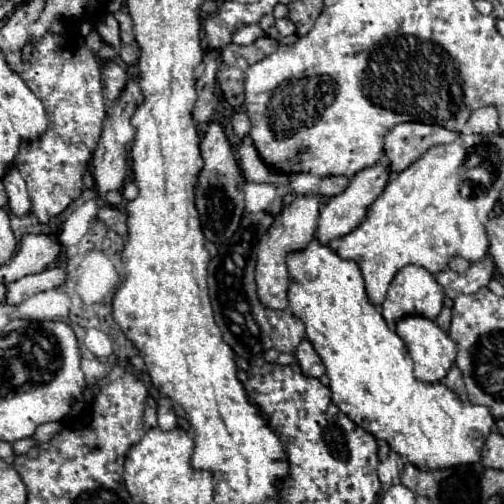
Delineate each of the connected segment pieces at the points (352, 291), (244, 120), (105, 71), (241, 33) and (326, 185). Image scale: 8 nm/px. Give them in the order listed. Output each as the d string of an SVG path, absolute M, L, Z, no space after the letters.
M311 240L305 248L293 250L287 256L289 292L287 302L291 312L305 324L305 334L327 368L331 402L351 418L357 426L371 432L377 440L385 440L393 452L421 470L441 470L481 460L483 440L495 430L495 418L485 406L461 400L445 384L423 384L415 380L405 342L389 328L379 308L369 302L359 266L353 260L343 260L325 244Z
M237 112L237 114L233 116L233 120L231 120L231 126L233 126L233 132L235 132L239 138L247 136L247 134L249 134L249 128L251 128L249 118L247 118L245 112Z
M105 62L101 66L101 74L103 74L103 82L105 82L107 100L117 100L129 80L125 66L117 64L117 62Z
M247 24L247 26L239 28L239 30L233 34L231 42L233 42L233 44L251 44L251 42L255 42L261 34L263 34L263 32L261 32L261 28L259 28L257 24Z
M327 176L327 178L321 178L321 184L319 184L319 194L321 196L337 196L339 192L343 192L343 188L347 188L349 184L349 178L347 176Z

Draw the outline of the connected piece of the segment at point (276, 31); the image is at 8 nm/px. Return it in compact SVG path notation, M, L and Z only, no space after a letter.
M281 18L281 20L275 20L273 28L271 28L267 34L269 34L273 40L281 40L281 38L293 34L293 32L295 32L295 24L293 24L289 18Z

